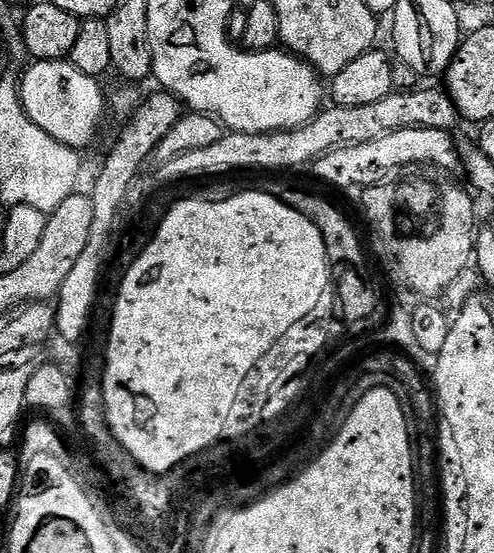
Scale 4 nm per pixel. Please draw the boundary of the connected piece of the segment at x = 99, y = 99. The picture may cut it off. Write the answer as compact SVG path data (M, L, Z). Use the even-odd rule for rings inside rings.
M38 60L29 63L24 76L19 77L20 101L34 126L42 126L50 138L68 148L84 150L96 140L96 131L104 120L106 92L100 89L101 81L90 74L82 74L78 66L66 60Z

